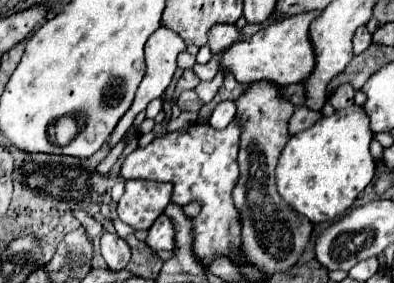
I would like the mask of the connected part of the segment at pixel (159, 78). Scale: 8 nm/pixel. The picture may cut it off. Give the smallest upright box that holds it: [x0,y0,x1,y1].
[108,27,186,147]

